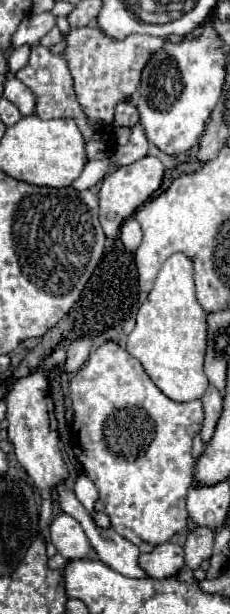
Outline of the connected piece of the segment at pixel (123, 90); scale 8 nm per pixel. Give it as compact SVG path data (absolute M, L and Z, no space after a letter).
M77 28L69 32L67 38L67 62L69 62L69 70L73 74L75 80L75 92L77 92L77 100L83 106L85 114L89 118L99 118L105 124L113 122L113 112L115 106L131 96L141 82L141 72L145 68L145 64L149 62L151 54L155 54L159 48L165 46L165 42L181 42L183 38L197 38L203 32L203 28L195 28L185 36L165 36L165 38L157 38L157 36L149 36L149 34L131 34L123 40L115 40L115 38L107 38L107 34L103 34L99 28Z

